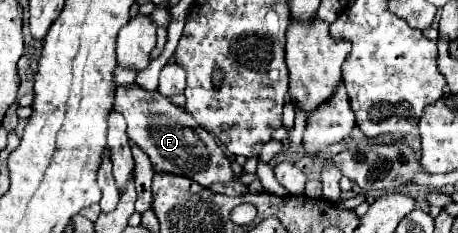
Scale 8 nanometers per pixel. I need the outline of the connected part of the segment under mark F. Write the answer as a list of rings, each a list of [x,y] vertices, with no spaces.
[[[121,85],[115,91],[113,109],[119,111],[127,121],[127,135],[135,145],[145,151],[155,171],[167,171],[189,177],[203,187],[211,183],[225,183],[233,179],[229,157],[223,153],[217,139],[207,133],[183,107],[173,105],[167,97],[157,91],[145,91],[139,85]]]

